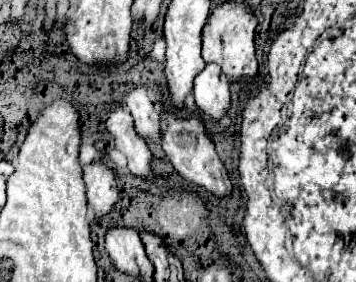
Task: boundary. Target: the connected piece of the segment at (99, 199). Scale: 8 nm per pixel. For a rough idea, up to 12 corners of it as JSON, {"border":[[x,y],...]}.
{"border":[[102,161],[84,167],[92,213],[108,215],[118,199],[116,175]]}

